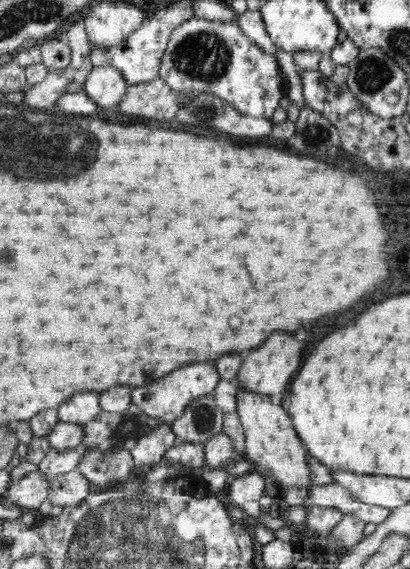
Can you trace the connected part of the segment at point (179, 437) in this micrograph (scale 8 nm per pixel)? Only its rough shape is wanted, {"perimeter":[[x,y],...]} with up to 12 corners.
{"perimeter":[[211,395],[171,426],[176,444],[224,435],[225,416]]}

